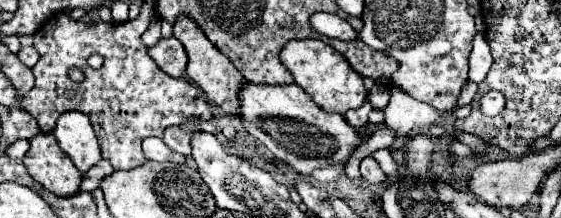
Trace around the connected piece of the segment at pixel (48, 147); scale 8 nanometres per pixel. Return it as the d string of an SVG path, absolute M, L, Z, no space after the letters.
M38 133L30 139L30 149L24 155L28 173L52 193L62 197L80 189L82 173L72 165L70 157L62 153L52 133Z

